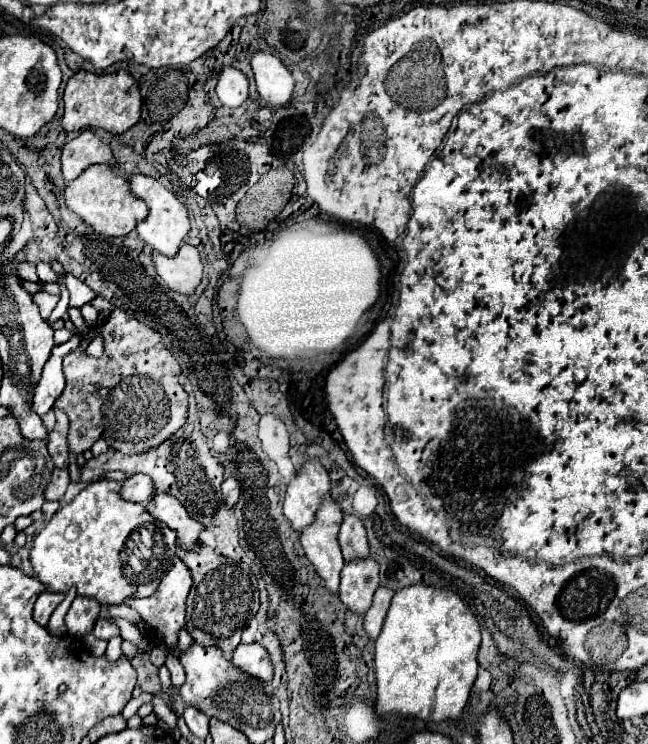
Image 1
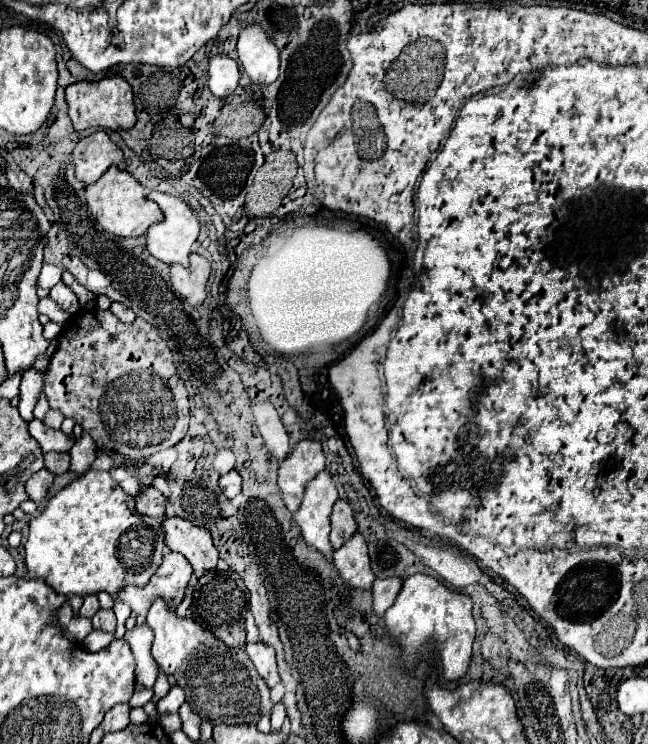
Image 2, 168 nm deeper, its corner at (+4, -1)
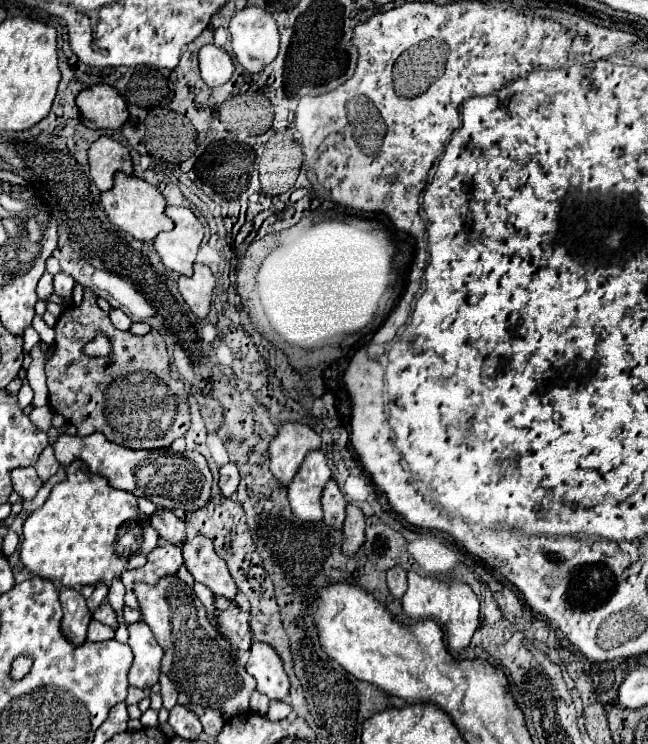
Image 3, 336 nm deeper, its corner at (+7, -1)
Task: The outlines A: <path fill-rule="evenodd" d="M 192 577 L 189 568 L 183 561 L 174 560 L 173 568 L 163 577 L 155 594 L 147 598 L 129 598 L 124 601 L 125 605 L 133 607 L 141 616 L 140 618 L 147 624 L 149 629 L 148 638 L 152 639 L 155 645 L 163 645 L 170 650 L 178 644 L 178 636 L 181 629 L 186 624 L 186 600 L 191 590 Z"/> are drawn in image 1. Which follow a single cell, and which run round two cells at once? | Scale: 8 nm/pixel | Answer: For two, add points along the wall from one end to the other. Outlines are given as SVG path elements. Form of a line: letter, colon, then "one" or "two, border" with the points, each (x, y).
A: one

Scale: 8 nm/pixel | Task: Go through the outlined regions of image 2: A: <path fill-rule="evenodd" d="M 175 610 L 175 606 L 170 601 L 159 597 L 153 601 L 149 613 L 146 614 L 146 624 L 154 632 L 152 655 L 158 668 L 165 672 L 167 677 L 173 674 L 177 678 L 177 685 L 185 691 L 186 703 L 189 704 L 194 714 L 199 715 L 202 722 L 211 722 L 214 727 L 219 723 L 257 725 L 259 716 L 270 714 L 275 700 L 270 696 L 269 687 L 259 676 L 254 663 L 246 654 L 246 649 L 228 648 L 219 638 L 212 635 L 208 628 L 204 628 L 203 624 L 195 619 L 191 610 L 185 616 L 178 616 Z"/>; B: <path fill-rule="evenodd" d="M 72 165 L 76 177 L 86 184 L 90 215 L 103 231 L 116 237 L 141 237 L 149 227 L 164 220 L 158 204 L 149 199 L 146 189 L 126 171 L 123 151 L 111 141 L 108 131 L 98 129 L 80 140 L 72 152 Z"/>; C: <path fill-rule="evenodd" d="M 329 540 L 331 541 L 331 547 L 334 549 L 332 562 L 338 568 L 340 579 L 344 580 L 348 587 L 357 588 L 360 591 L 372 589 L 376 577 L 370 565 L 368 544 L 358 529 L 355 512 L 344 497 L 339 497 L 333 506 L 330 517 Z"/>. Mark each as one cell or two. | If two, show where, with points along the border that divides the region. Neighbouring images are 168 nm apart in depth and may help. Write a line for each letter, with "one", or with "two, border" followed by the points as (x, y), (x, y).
A: one
B: two, border (125, 171), (116, 165), (111, 165), (93, 183), (86, 185)
C: two, border (358, 529), (339, 547), (334, 549)

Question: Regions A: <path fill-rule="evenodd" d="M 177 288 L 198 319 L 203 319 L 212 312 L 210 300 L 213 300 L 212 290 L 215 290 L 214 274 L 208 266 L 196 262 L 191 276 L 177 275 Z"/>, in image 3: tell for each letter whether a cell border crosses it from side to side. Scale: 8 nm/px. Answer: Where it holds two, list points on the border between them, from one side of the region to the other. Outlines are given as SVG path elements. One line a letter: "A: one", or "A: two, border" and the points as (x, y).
A: one

